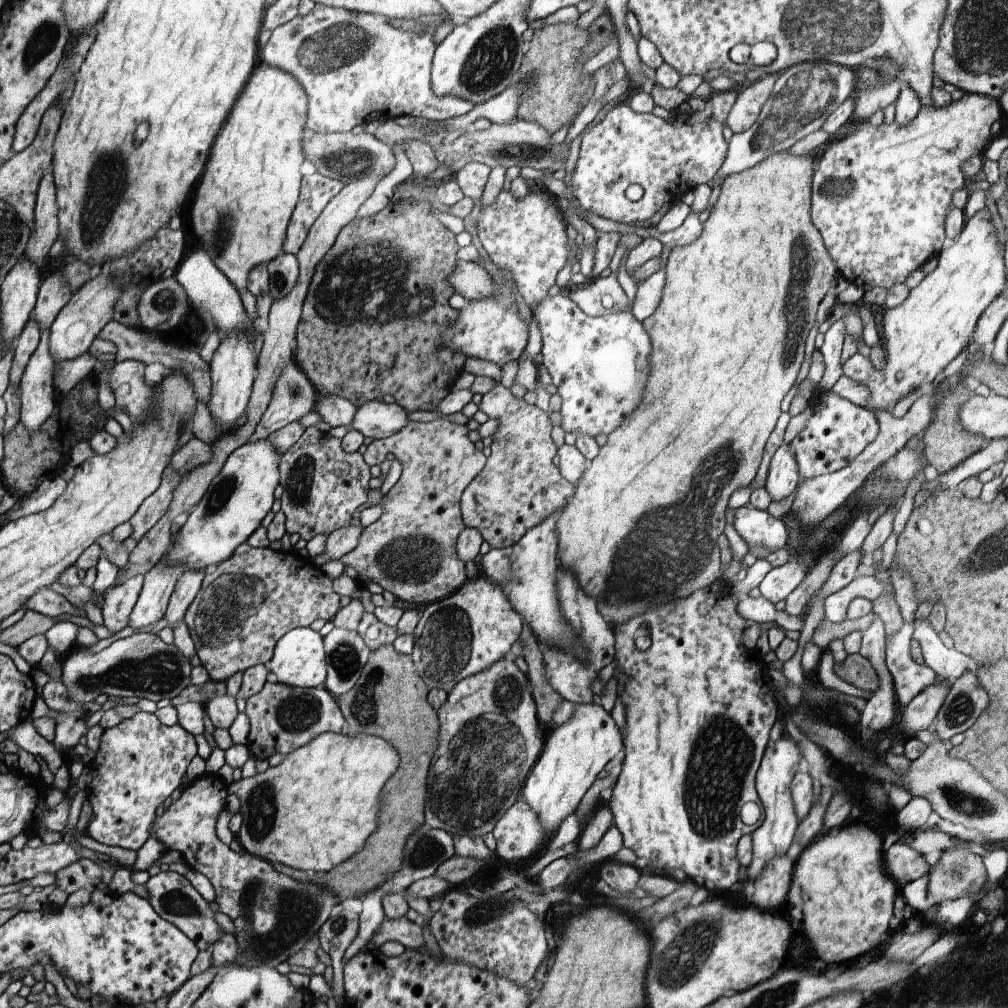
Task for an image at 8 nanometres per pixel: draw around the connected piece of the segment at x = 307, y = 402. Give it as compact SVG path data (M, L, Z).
M294 357L282 369L274 385L269 405L266 412L262 415L255 433L251 436L252 442L257 440L268 439L269 436L281 429L283 426L294 421L299 421L302 416L313 412L318 402L319 393L311 383L311 380L305 375L305 372L296 364Z

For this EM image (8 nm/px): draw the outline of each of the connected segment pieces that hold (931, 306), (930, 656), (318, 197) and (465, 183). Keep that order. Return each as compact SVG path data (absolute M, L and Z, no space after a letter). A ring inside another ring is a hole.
M987 207L966 219L960 236L952 243L950 248L942 250L936 256L938 259L936 269L925 274L924 279L909 292L905 301L900 306L884 312L882 326L884 327L884 348L886 348L885 365L880 370L876 370L871 360L859 352L848 357L848 360L841 365L844 376L868 387L870 400L866 409L874 414L879 410L891 410L904 394L907 395L910 390L920 387L922 382L926 380L935 382L942 377L952 360L973 341L973 332L982 312L1007 287L1004 250L998 244L996 228Z
M916 619L914 623L913 638L921 646L925 663L938 675L955 680L966 671L978 669L978 662L971 656L944 646L928 619Z
M318 172L303 177L302 183L302 195L296 203L286 238L283 240L283 252L293 255L303 247L311 226L324 207L346 186L340 179L331 179Z
M474 161L466 163L454 175L454 179L458 183L458 186L462 189L463 194L466 197L472 197L474 199L474 206L470 214L477 230L478 215L482 208L481 196L483 195L483 190L490 173L491 168L488 165Z

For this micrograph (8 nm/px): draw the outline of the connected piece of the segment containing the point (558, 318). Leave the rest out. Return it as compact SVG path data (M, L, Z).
M563 292L556 296L546 295L530 307L533 319L539 326L542 346L542 366L548 369L552 384L556 386L561 407L558 412L564 432L580 436L609 435L640 402L646 388L648 360L652 345L648 332L631 312L610 313L591 317L576 306Z

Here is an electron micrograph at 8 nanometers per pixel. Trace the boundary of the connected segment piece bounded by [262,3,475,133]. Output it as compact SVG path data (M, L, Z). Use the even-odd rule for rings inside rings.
M316 3L313 10L311 10L305 16L296 15L292 20L277 26L270 35L268 44L264 46L264 52L262 52L262 58L264 62L268 64L276 64L278 68L288 68L288 72L292 73L302 84L304 84L305 91L309 96L309 116L308 124L306 128L314 130L316 133L345 133L358 124L368 123L372 120L381 119L382 121L389 121L390 119L397 119L404 115L412 115L415 117L426 117L431 121L445 121L454 117L465 115L467 112L471 112L475 107L469 100L455 97L452 95L438 96L431 87L431 68L433 63L433 54L436 50L434 45L434 29L428 29L427 31L407 31L393 24L389 23L390 18L384 15L372 14L367 12L354 12L345 8L333 7L322 3Z

